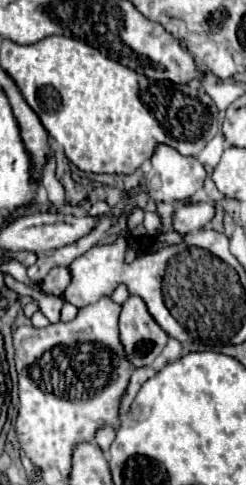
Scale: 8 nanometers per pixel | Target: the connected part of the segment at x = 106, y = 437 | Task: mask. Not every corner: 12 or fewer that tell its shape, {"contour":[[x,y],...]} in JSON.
{"contour":[[111,426],[99,428],[95,444],[103,452],[109,450],[115,430]]}

